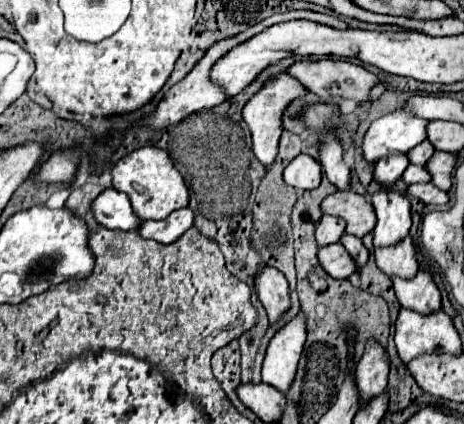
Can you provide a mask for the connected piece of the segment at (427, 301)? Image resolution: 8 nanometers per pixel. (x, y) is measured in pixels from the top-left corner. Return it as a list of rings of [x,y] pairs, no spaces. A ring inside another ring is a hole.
[[[418,269],[414,279],[392,277],[392,285],[402,307],[418,313],[432,313],[440,309],[440,291],[428,271]]]

